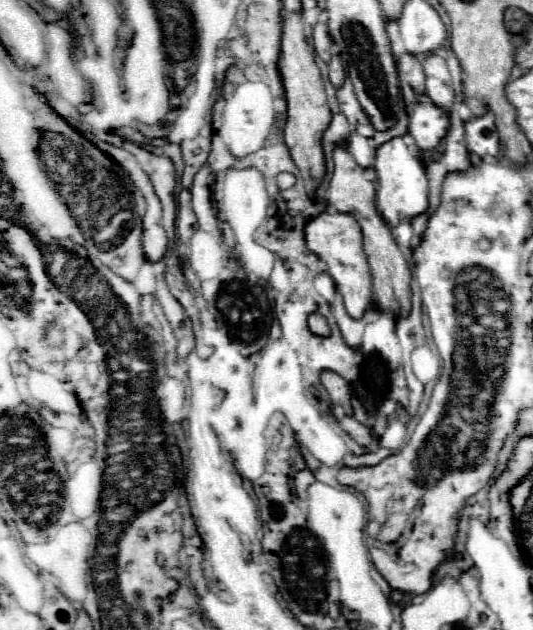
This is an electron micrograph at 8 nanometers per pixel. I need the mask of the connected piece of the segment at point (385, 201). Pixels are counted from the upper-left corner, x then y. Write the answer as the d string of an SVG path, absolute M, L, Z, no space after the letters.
M393 138L391 142L385 142L379 148L377 162L375 162L375 172L377 172L377 210L383 214L383 218L391 226L397 226L399 218L413 220L413 218L427 212L429 198L427 198L425 168L409 152L403 138Z

